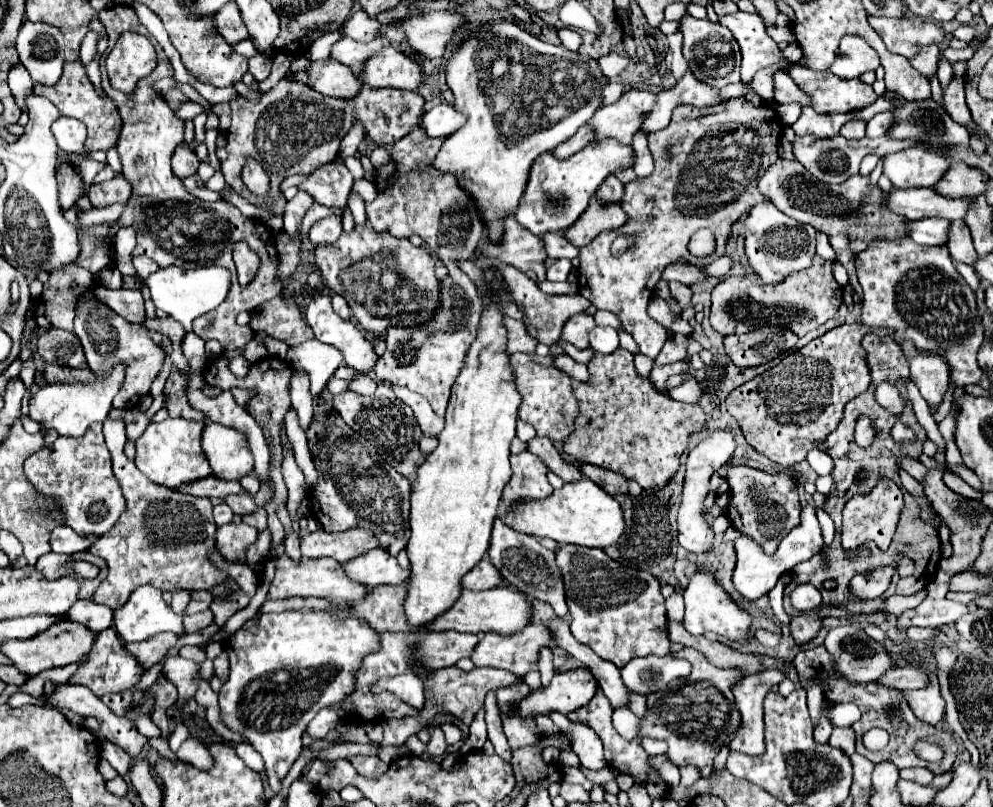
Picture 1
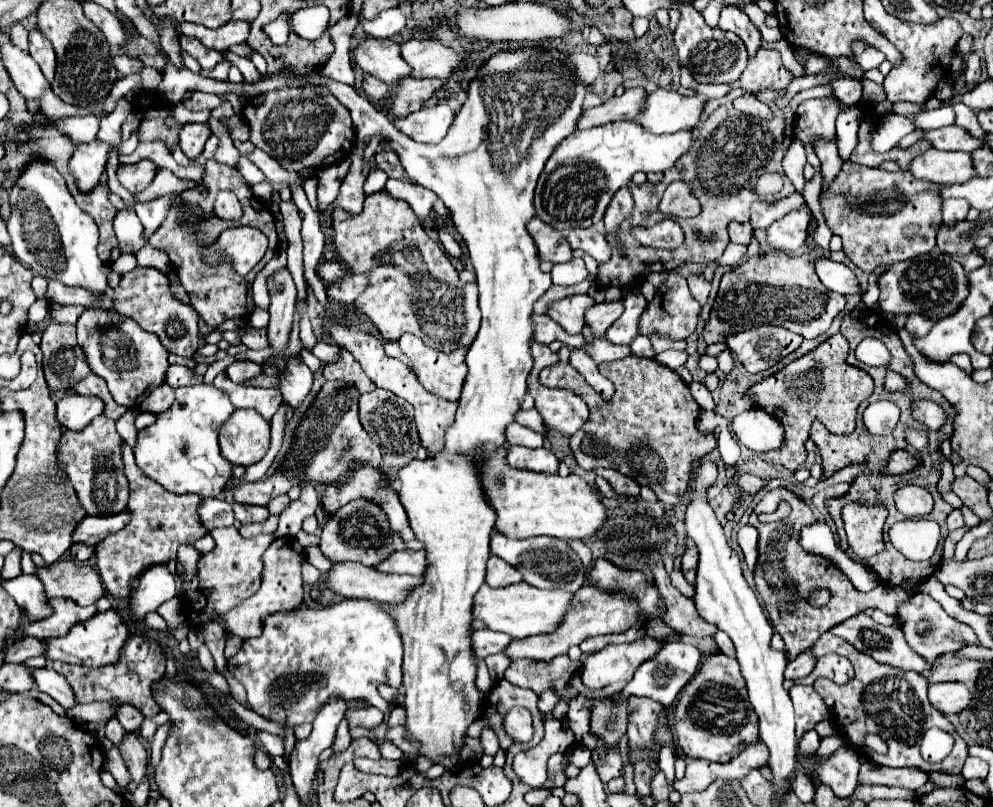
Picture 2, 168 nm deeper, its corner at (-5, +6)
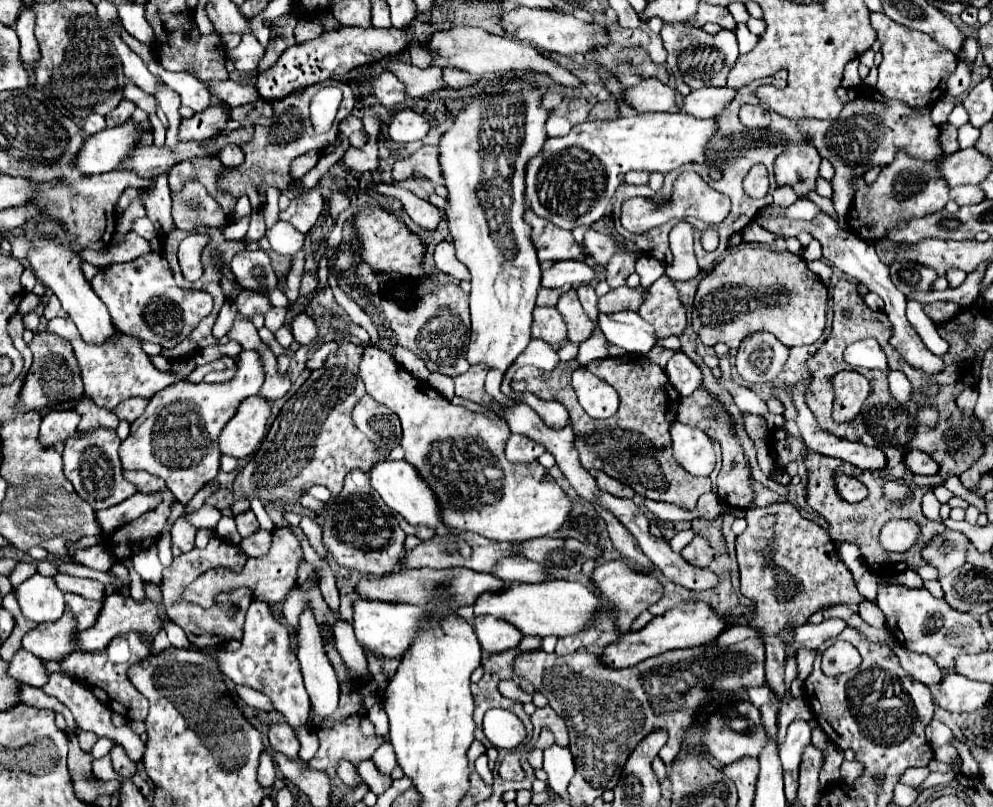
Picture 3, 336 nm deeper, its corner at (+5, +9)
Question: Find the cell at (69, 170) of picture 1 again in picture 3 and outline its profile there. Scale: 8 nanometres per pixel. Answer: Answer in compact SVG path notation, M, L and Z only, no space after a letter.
M124 122L114 128L106 128L86 138L84 148L78 152L74 164L84 174L104 174L120 166L132 150L138 148L144 128L140 124Z

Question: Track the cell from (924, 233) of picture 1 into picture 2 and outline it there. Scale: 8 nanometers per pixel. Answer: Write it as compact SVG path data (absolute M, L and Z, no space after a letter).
M946 199L942 203L942 227L952 229L954 225L962 223L968 215L968 209L970 205L964 199Z

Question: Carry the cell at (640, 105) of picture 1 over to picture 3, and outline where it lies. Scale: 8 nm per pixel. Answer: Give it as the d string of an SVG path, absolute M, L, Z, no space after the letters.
M702 88L692 90L684 98L682 112L694 118L714 118L718 116L736 96L738 90L732 88Z

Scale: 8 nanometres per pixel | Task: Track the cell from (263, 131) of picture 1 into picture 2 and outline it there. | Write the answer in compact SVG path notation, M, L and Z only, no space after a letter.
M314 85L286 87L252 97L244 109L250 141L288 171L316 169L338 163L352 151L352 119L334 95Z

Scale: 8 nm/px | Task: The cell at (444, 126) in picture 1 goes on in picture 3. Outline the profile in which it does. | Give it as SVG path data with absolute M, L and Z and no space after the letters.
M402 110L392 116L392 122L388 126L390 140L394 142L414 142L422 140L430 130L430 118L414 112L414 110Z

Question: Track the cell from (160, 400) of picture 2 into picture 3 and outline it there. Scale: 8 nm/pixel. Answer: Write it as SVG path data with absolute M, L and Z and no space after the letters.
M128 398L126 402L120 402L112 412L118 416L118 420L126 420L126 422L134 422L146 408L148 400L144 398Z

